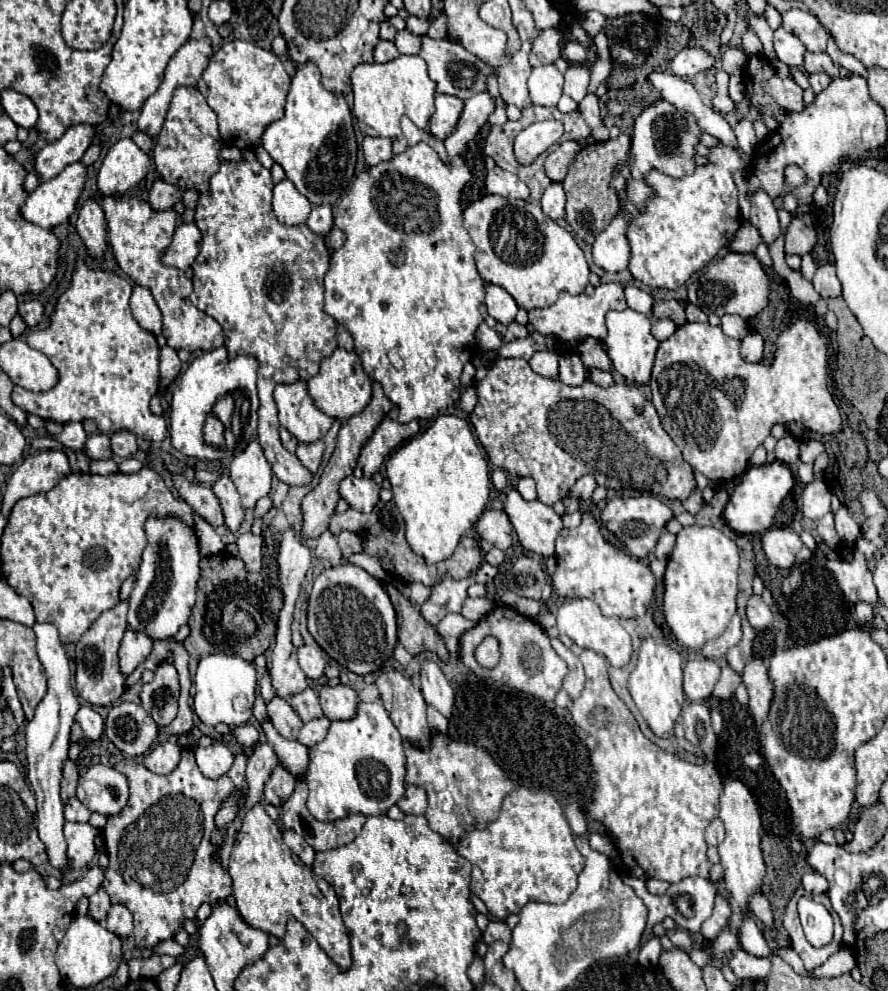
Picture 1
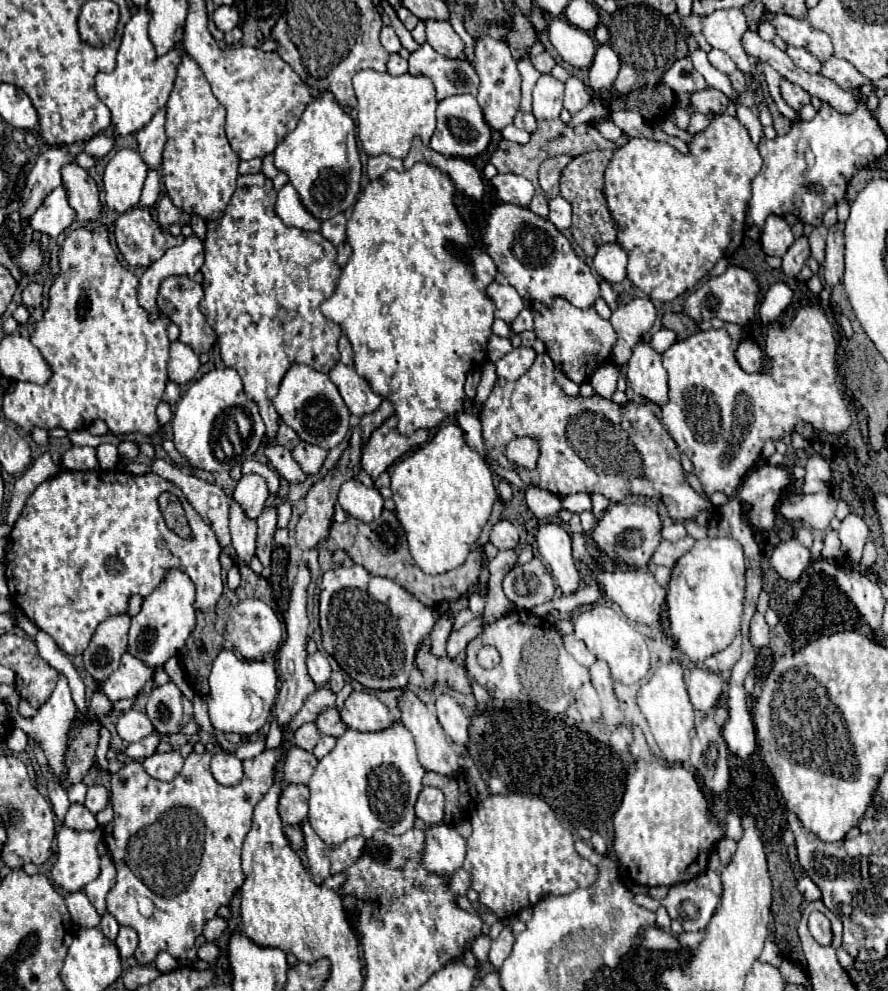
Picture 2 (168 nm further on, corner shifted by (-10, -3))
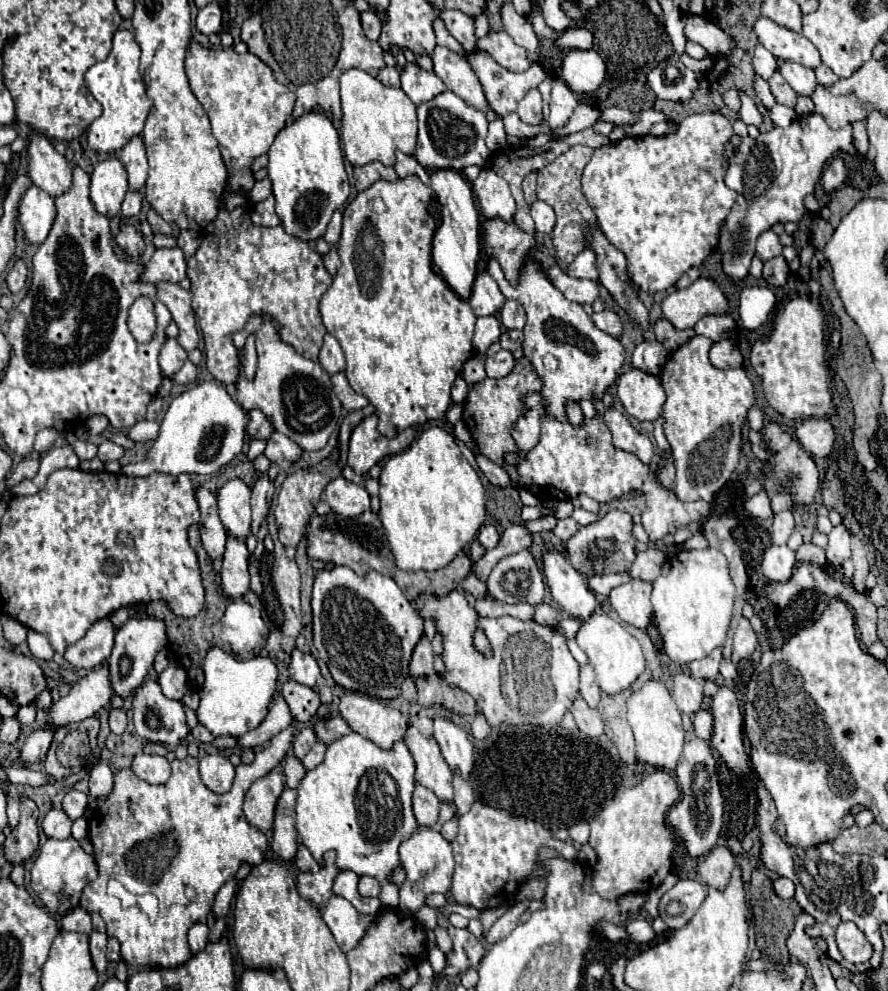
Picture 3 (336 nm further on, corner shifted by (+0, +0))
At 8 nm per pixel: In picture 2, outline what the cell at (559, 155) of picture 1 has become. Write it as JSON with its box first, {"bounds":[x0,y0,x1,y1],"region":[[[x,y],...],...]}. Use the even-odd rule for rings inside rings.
{"bounds":[538,156,572,198],"region":[[[554,156],[548,158],[540,164],[538,170],[538,184],[542,188],[542,192],[546,194],[546,198],[556,198],[558,196],[558,178],[560,178],[560,170],[572,160],[572,156]]]}

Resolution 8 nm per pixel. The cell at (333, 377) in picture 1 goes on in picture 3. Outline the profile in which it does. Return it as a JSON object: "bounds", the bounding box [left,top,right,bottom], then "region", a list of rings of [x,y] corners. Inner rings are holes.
{"bounds":[332,371,368,411],"region":[[[340,371],[340,373],[334,373],[332,377],[332,385],[334,385],[334,393],[338,395],[338,399],[342,401],[342,407],[346,411],[356,411],[356,409],[362,409],[368,405],[368,399],[360,393],[356,393],[350,385],[348,385],[348,379],[346,375]]]}

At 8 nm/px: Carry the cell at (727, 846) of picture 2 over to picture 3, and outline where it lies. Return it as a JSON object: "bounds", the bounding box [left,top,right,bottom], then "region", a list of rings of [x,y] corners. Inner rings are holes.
{"bounds":[698,843,734,889],"region":[[[720,843],[706,853],[704,861],[698,867],[698,873],[706,885],[724,889],[730,881],[732,867],[734,867],[734,855],[724,843]]]}

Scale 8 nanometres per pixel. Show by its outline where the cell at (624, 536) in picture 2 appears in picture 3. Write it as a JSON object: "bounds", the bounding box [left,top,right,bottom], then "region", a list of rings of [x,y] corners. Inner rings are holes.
{"bounds":[566,509,636,575],"region":[[[610,509],[596,523],[580,527],[578,533],[570,537],[566,543],[574,569],[584,575],[628,571],[636,559],[636,537],[632,535],[632,527],[634,527],[632,515],[622,509]]]}

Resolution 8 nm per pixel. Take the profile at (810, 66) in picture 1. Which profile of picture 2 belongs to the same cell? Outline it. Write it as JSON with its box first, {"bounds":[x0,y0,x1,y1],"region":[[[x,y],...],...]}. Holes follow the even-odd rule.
{"bounds":[822,56,868,90],"region":[[[836,56],[828,58],[824,64],[822,64],[822,76],[834,80],[840,88],[844,90],[852,90],[852,88],[860,88],[864,84],[868,84],[868,78],[864,78],[850,62],[844,62]]]}

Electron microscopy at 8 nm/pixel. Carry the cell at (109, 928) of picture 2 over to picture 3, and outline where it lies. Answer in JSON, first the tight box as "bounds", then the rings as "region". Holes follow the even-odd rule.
{"bounds":[90,931,108,973],"region":[[[92,931],[90,933],[90,953],[92,953],[92,961],[94,961],[94,967],[98,973],[104,973],[106,969],[106,941],[108,941],[108,935],[102,933],[102,931]]]}

